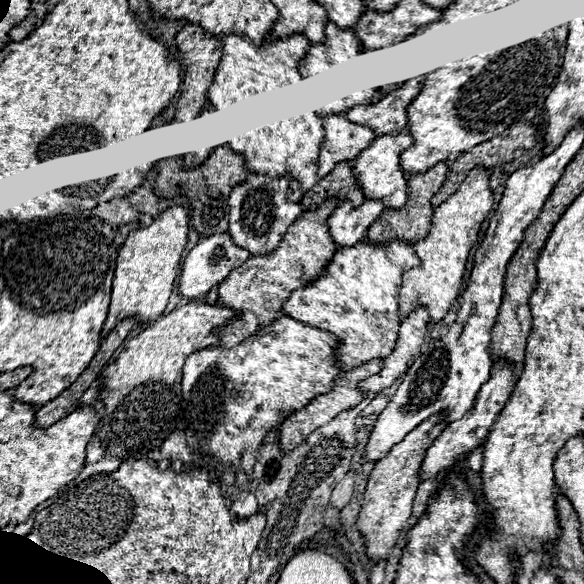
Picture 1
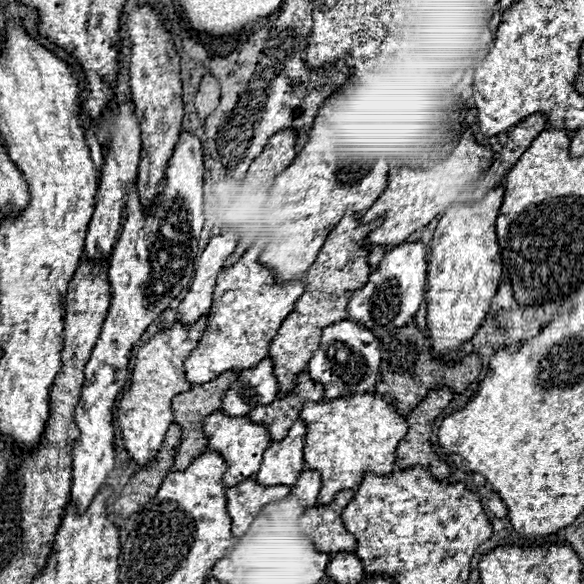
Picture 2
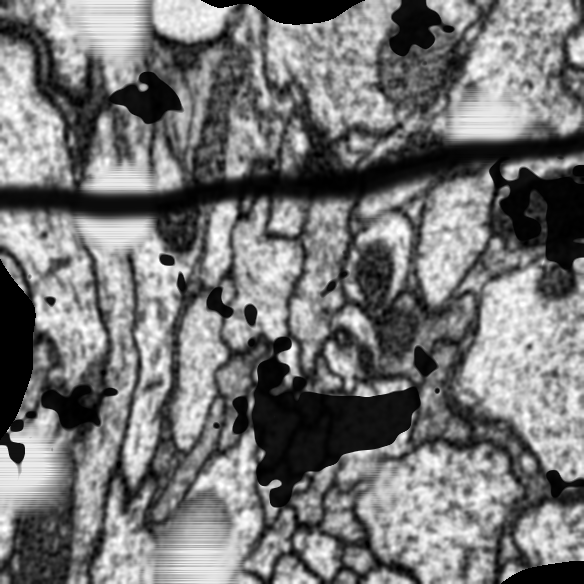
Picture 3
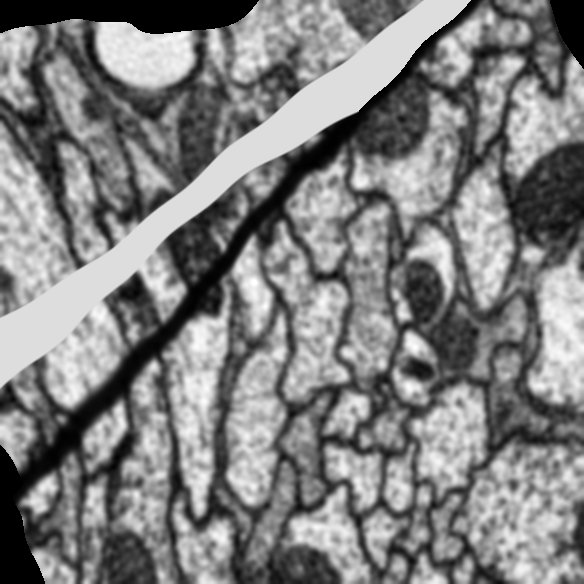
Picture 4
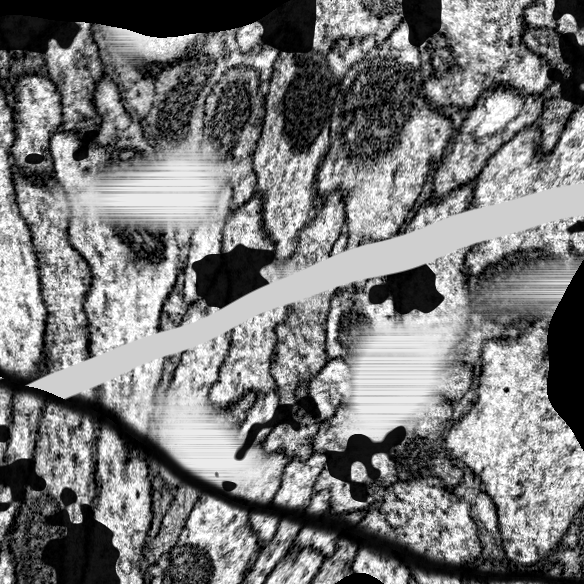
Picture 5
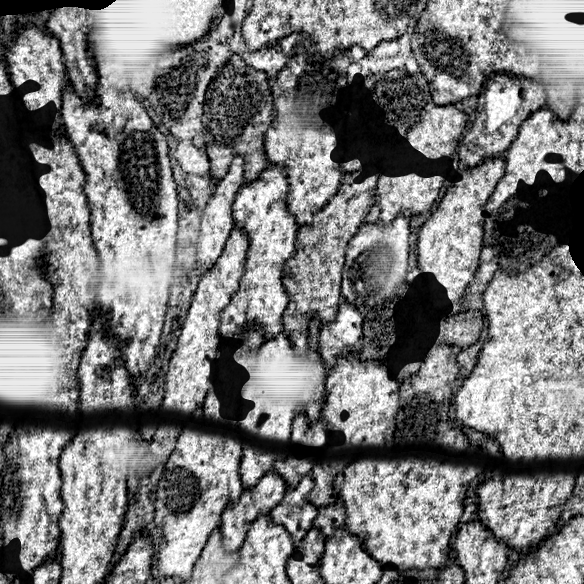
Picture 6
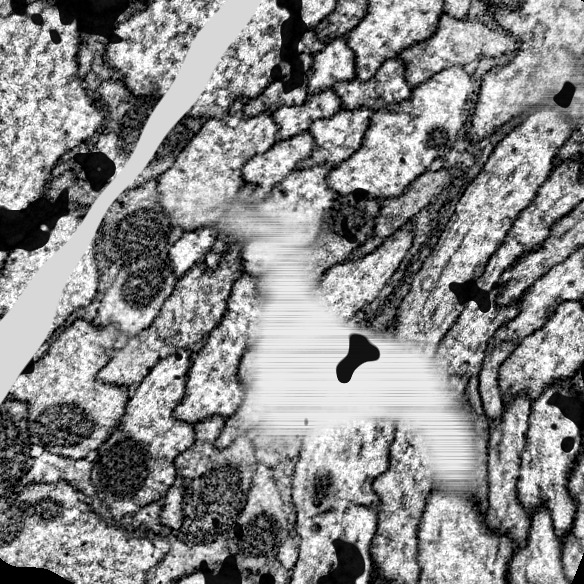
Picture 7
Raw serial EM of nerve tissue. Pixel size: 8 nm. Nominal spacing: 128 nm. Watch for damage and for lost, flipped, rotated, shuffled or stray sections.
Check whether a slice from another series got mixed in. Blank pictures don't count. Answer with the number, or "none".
none

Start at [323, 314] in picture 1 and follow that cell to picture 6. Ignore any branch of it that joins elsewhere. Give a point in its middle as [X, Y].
[261, 210]

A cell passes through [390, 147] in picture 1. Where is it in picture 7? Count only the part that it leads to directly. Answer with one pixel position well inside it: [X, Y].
[296, 206]

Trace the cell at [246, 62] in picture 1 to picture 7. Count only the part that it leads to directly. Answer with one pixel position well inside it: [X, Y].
[194, 190]

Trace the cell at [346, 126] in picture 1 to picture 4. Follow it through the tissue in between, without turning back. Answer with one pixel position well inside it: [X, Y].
[398, 493]

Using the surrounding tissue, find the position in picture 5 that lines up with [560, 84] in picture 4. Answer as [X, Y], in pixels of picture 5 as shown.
[539, 163]

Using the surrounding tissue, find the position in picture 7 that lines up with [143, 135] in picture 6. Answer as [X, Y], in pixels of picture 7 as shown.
[310, 497]

